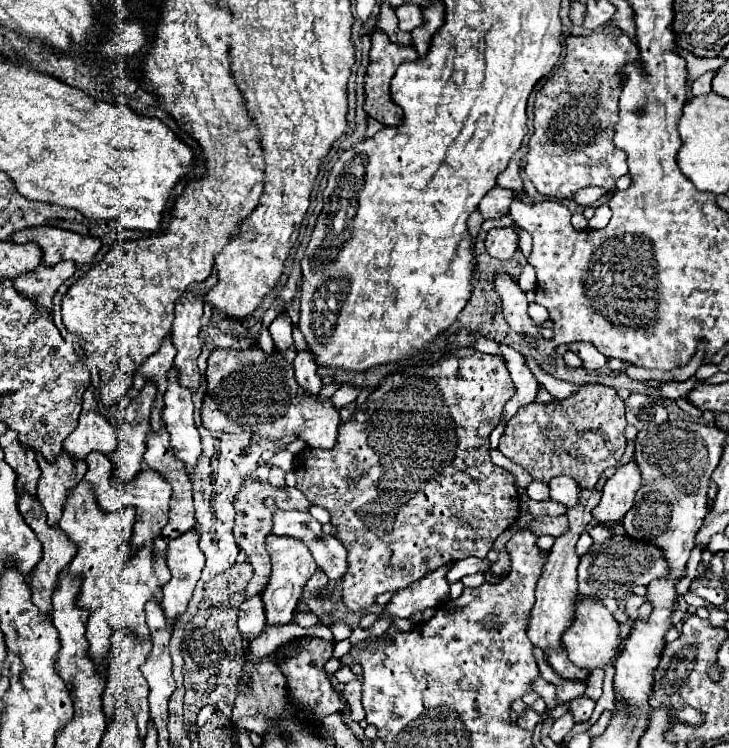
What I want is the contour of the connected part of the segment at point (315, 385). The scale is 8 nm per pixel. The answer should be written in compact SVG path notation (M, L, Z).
M302 350L296 354L294 362L292 362L294 370L296 370L296 380L302 388L306 388L306 392L310 394L318 394L322 388L322 378L318 376L318 366L314 366L314 354L310 354L310 350Z

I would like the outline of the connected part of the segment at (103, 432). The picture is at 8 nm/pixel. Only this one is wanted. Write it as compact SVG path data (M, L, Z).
M92 388L84 392L80 422L76 430L64 440L64 450L76 458L86 458L90 452L98 450L110 454L116 448L116 430L114 426L96 410L96 400Z

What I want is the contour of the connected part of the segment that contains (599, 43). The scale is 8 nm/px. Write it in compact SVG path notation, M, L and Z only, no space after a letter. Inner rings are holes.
M594 30L586 36L566 38L566 56L558 70L538 90L534 102L534 134L528 142L530 150L524 172L540 194L558 200L570 200L576 190L586 186L614 188L616 180L628 174L626 154L614 146L612 134L618 122L618 98L624 86L624 66L638 60L636 44L624 34Z

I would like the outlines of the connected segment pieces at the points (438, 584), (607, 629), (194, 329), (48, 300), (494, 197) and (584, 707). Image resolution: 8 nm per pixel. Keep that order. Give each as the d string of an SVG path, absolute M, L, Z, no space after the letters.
M440 566L438 570L432 570L426 574L426 578L420 578L414 582L414 586L406 586L394 594L390 604L386 604L384 616L370 628L372 636L382 636L390 624L392 616L408 618L414 612L422 612L426 608L438 608L442 602L450 600L450 584L446 582L446 572L450 566Z
M578 596L578 610L574 610L574 626L562 634L564 650L572 664L582 668L604 668L612 658L620 654L622 640L618 638L618 622L614 616L602 606L600 600L592 600L592 596Z
M216 270L198 284L190 284L186 288L186 294L178 298L176 302L176 318L172 322L172 344L176 346L176 358L174 366L180 372L180 384L186 388L196 390L200 384L200 372L196 366L196 358L200 354L200 318L202 318L202 298L204 294L216 284L218 276Z
M58 262L58 266L40 264L32 274L20 274L14 278L14 286L20 294L36 300L36 304L42 304L46 310L52 310L54 292L74 274L74 270L74 262Z
M494 186L494 188L480 200L478 210L482 212L484 218L500 218L500 216L506 216L506 214L508 214L512 200L514 200L514 192L512 192L512 190Z
M576 698L570 702L570 714L574 718L574 722L584 722L592 716L596 702L590 698Z

